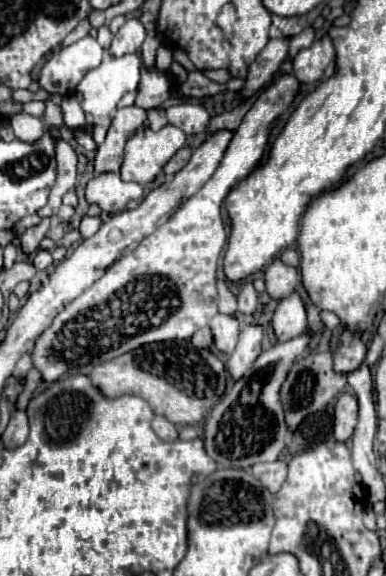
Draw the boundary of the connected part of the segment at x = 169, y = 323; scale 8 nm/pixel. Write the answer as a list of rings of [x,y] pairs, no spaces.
[[[281,73],[243,117],[213,177],[167,223],[147,235],[135,251],[115,261],[99,281],[55,317],[31,351],[41,381],[53,383],[73,367],[99,365],[145,343],[191,339],[193,333],[209,325],[219,313],[216,273],[221,251],[227,245],[221,205],[231,187],[259,165],[273,121],[291,107],[297,93],[299,81],[291,73]]]

